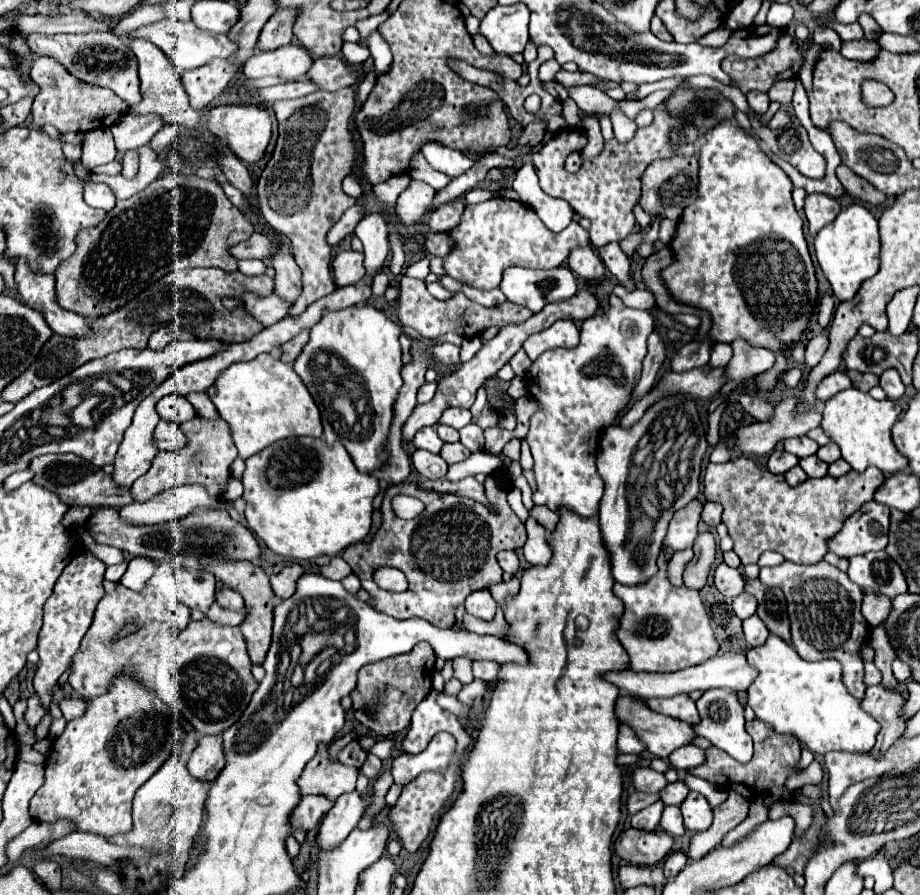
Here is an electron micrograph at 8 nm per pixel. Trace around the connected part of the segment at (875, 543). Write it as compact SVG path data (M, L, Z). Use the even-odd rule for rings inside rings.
M868 502L844 522L844 528L828 542L828 548L844 558L884 550L888 544L888 524L890 508L878 502Z

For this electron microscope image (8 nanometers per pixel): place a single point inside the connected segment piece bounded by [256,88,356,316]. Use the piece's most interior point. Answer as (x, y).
(300, 194)

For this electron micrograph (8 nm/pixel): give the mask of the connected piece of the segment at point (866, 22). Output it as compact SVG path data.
M868 14L860 16L858 24L862 26L862 30L864 30L864 36L866 36L868 40L878 40L878 38L880 38L882 30L880 30L880 26L876 24L876 20L872 20L872 16L868 16Z

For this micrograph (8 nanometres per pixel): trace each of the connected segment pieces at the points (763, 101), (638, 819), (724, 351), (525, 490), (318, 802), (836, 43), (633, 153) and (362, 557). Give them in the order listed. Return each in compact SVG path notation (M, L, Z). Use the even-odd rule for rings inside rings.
M748 92L748 94L746 94L746 98L748 98L750 108L752 108L758 116L762 116L762 114L768 110L770 98L768 98L768 94L766 94L766 92Z
M660 800L654 802L652 806L640 810L638 814L632 816L632 826L638 830L656 830L660 816L662 816L662 810L664 810L664 804Z
M716 344L714 348L712 348L712 356L710 356L710 366L714 366L714 368L722 368L722 366L726 366L728 362L730 362L730 358L732 358L732 348L730 348L730 344Z
M520 476L518 480L514 480L514 486L518 486L518 488L522 490L524 506L526 506L528 510L532 510L532 508L534 508L534 504L532 504L532 488L530 488L530 484L526 482L526 478L524 478L524 476Z
M304 796L300 800L300 804L290 814L290 834L294 834L296 830L310 832L310 830L318 828L322 816L332 806L334 806L334 802L330 802L326 798L320 798L320 796Z
M814 28L812 30L812 42L816 44L826 44L828 50L840 50L840 38L832 28Z
M660 104L654 108L654 120L650 126L638 128L634 138L626 144L618 142L616 138L606 142L600 156L582 160L578 172L566 172L564 162L570 152L582 152L588 140L582 128L566 128L556 132L552 140L534 152L534 168L540 178L540 188L552 198L566 200L576 214L590 220L590 242L594 246L604 246L624 240L634 230L634 206L640 202L640 178L644 168L658 158L672 158L676 154L692 156L694 138L698 138L698 128L684 124L684 120L676 120L676 116L668 116L668 112L664 112L664 104Z
M506 472L488 476L490 502L498 506L498 514L492 514L484 504L462 496L418 490L412 482L390 486L384 492L380 508L382 526L378 528L374 540L370 544L354 544L342 552L342 558L360 578L362 588L372 596L368 604L396 620L418 616L438 628L450 628L456 620L456 606L462 604L470 592L488 588L494 582L502 582L502 568L496 562L496 554L500 550L522 548L526 542L524 524L518 520L506 500L510 488L510 480L506 476ZM396 494L420 498L426 506L424 512L412 520L398 518L390 506L390 500ZM382 566L392 566L406 574L408 590L404 594L378 588L372 576Z

